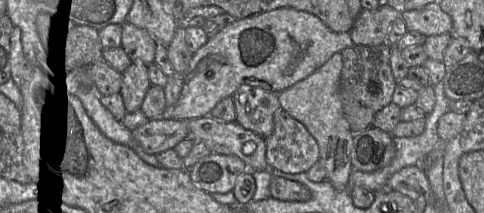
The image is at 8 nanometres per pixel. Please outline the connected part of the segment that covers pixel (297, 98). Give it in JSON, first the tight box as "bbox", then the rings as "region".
{"bbox":[277,53,353,190],"region":[[[335,53],[324,65],[307,78],[277,93],[280,108],[289,116],[303,124],[316,140],[319,160],[326,169],[327,180],[339,190],[348,190],[351,165],[353,133],[346,120],[339,94],[342,70],[341,53]]]}

